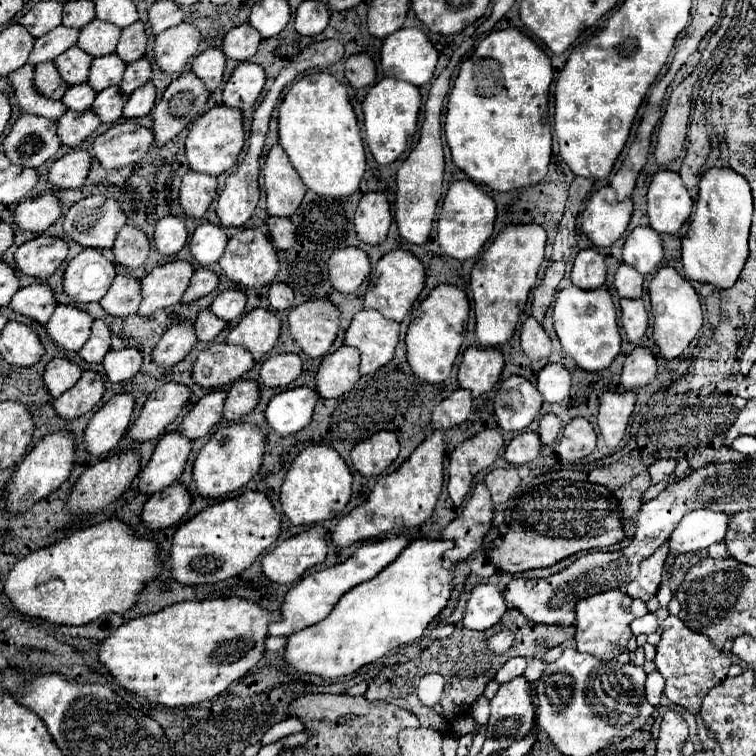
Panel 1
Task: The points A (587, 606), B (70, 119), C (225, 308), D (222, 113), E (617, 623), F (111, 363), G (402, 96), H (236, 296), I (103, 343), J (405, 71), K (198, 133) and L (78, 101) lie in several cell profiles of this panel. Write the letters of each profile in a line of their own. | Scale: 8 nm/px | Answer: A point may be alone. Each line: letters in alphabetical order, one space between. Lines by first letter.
A E
B
C H
D K
F
G
I
J
L

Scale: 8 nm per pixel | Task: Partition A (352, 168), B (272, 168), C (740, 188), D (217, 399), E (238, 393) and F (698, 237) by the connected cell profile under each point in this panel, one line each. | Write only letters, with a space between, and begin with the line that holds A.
A
B
C F
D
E

